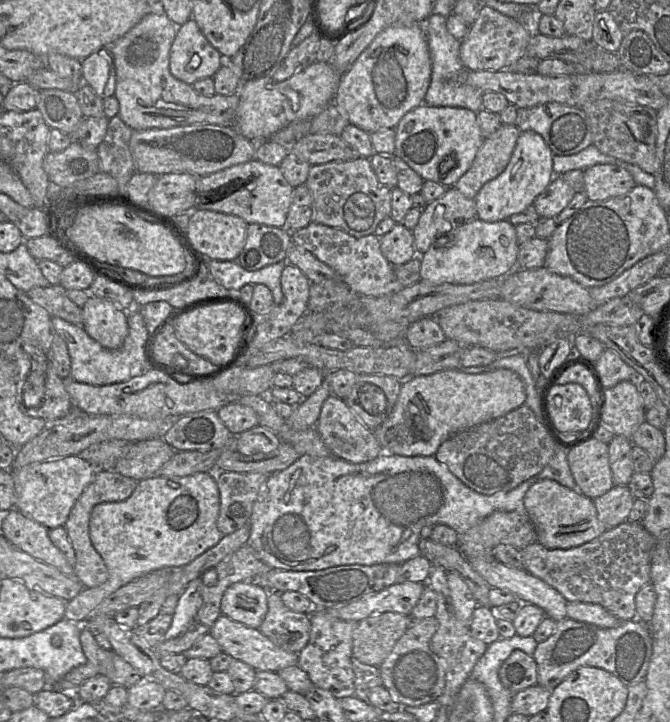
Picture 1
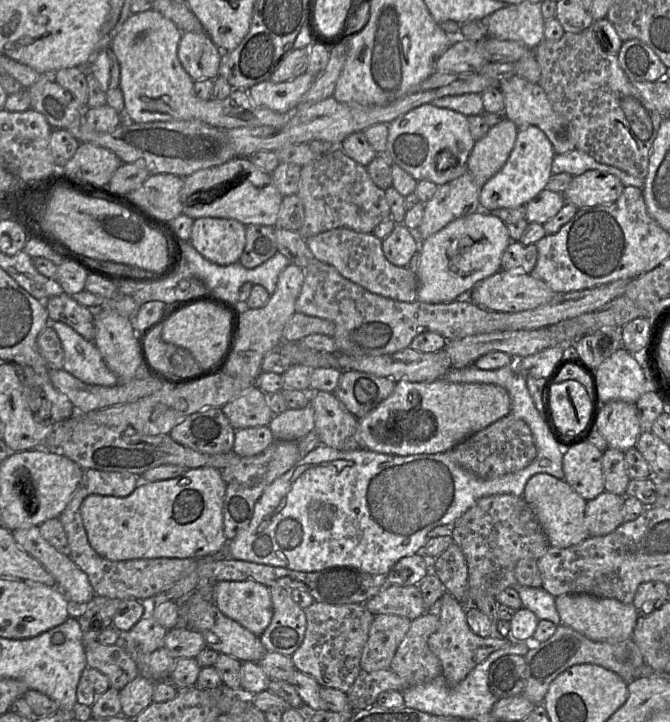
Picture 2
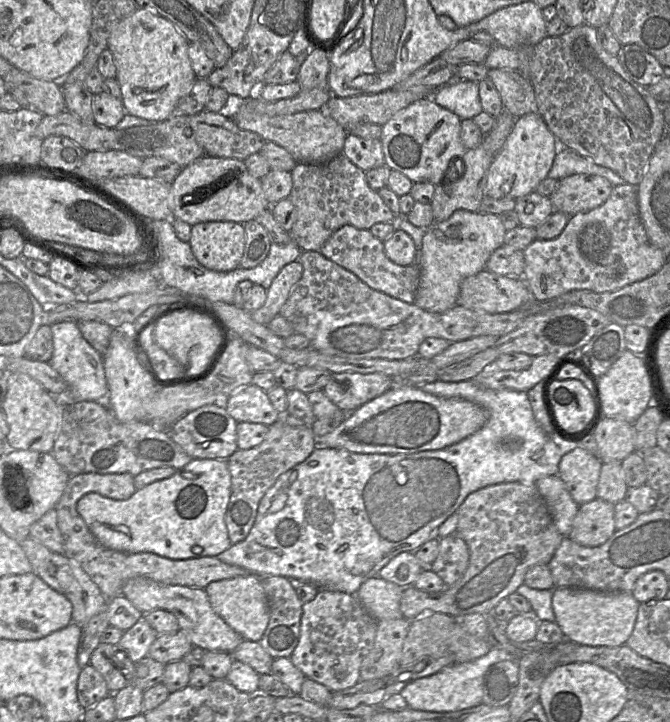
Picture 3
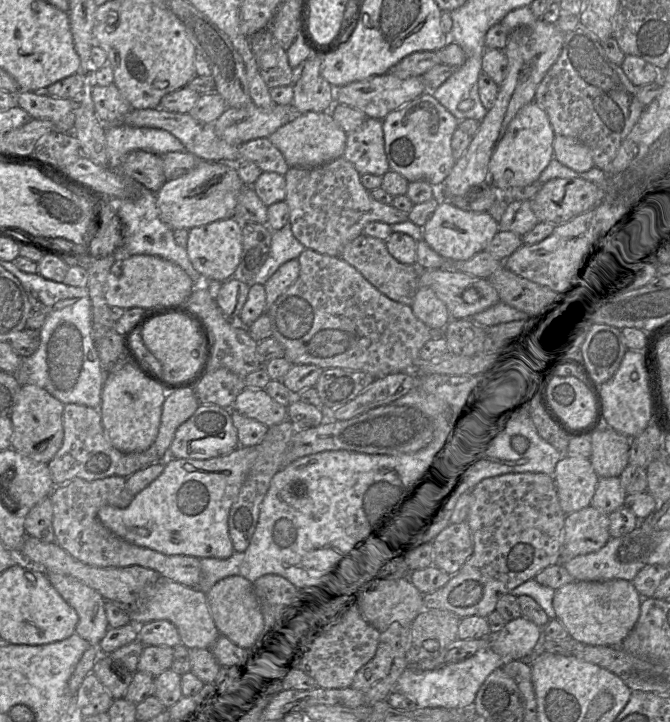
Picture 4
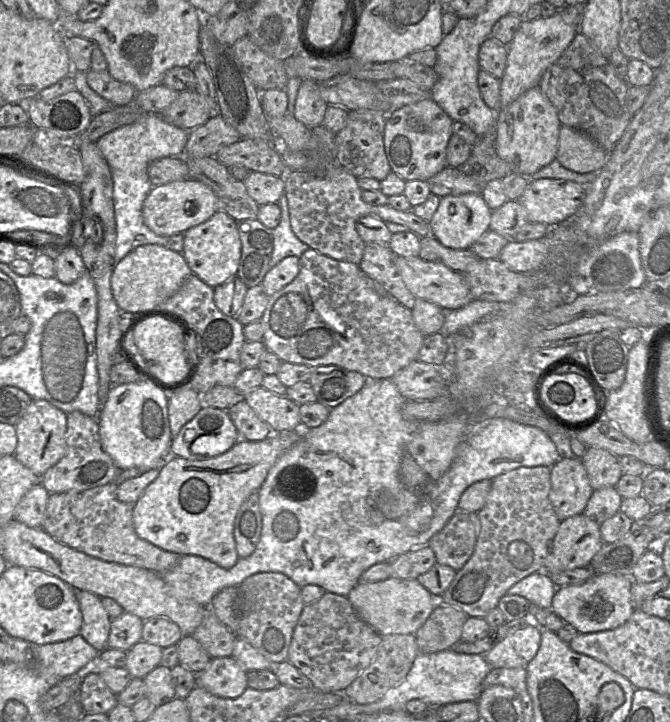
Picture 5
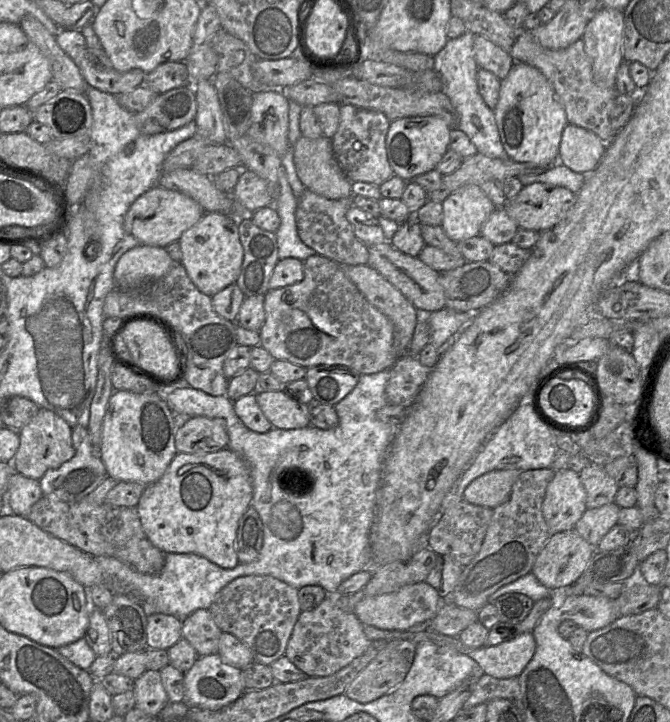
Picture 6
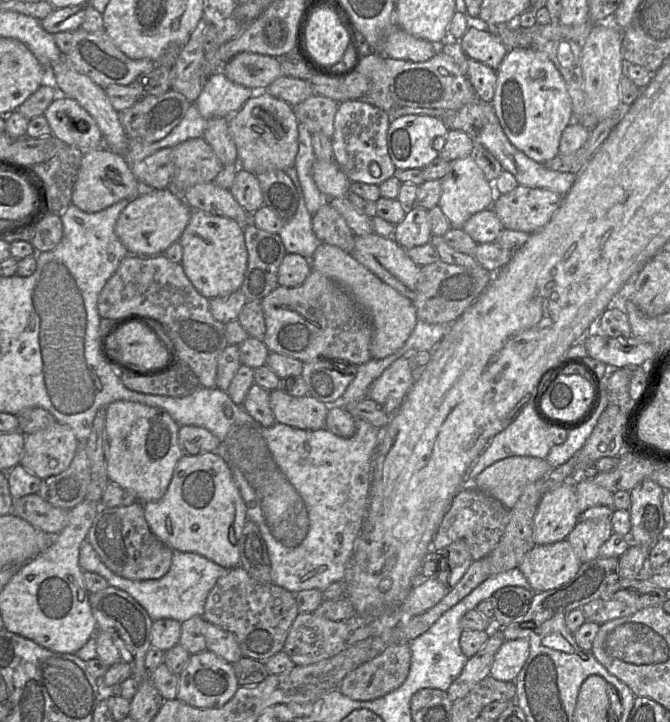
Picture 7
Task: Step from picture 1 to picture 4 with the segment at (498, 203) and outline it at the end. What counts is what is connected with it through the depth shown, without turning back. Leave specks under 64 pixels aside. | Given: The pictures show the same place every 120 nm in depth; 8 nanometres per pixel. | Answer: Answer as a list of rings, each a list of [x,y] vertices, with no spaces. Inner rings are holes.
[[[535,102],[524,106],[510,122],[490,160],[491,182],[501,190],[529,185],[554,159],[555,133],[547,113]]]

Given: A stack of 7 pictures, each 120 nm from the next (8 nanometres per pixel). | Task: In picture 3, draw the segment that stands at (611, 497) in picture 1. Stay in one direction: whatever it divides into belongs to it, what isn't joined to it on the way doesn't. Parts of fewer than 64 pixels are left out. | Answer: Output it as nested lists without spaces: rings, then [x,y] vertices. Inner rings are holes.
[[[597,497],[579,505],[569,538],[582,546],[596,547],[615,531],[615,504]]]

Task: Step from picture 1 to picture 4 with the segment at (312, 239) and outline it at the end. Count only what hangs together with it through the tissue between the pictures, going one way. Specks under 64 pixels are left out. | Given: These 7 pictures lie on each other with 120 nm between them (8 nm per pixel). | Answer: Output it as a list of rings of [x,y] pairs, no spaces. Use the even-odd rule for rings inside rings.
[[[361,234],[344,246],[340,258],[356,268],[373,286],[392,300],[413,306],[418,288],[420,269],[416,265],[396,260],[388,251],[386,241]]]

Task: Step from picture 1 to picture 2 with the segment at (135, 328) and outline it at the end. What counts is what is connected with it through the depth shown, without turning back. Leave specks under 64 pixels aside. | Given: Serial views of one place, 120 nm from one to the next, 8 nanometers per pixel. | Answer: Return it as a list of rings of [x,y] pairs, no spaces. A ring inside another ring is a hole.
[[[50,321],[50,325],[52,325],[62,343],[64,350],[63,369],[65,371],[86,384],[109,387],[119,383],[119,378],[107,367],[94,342],[86,340],[73,328],[60,321]]]

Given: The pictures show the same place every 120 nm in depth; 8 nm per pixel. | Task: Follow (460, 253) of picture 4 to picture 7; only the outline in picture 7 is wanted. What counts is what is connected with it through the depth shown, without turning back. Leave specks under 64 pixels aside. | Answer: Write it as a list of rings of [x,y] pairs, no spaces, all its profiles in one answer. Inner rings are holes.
[[[473,156],[452,160],[449,172],[441,179],[441,184],[442,194],[438,205],[455,228],[462,228],[473,214],[491,208],[497,196],[493,183],[485,178]]]

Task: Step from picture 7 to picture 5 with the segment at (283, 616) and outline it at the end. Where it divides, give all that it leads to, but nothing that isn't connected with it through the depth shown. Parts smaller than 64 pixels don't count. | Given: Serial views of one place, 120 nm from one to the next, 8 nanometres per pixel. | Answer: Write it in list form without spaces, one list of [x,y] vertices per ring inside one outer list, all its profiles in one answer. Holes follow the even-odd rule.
[[[261,572],[246,578],[239,586],[240,619],[235,633],[245,639],[273,664],[288,661],[294,628],[305,606],[301,587],[279,572]]]

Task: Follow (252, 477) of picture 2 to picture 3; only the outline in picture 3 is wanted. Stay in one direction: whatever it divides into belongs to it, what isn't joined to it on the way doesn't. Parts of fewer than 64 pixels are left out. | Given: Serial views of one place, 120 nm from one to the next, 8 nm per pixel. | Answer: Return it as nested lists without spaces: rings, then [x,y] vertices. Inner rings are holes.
[[[280,419],[269,427],[264,441],[248,450],[237,450],[228,459],[231,495],[225,524],[232,544],[243,541],[252,529],[259,503],[278,477],[305,461],[315,449],[315,436],[310,425],[292,427]]]

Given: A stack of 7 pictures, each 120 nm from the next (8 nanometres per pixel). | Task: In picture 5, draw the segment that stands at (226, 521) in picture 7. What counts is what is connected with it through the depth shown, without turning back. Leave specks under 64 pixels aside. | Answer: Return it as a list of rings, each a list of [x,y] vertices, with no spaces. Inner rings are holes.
[[[302,428],[299,431],[285,431],[285,432],[273,432],[268,438],[259,441],[251,442],[244,439],[240,439],[234,446],[227,452],[210,458],[206,460],[192,461],[175,456],[169,456],[160,466],[158,477],[149,484],[137,502],[133,507],[133,526],[136,534],[139,538],[153,544],[154,546],[171,553],[183,555],[195,555],[210,560],[211,562],[217,564],[221,568],[230,569],[232,568],[238,559],[240,558],[237,555],[235,541],[234,541],[234,522],[237,512],[243,502],[253,493],[258,492],[264,483],[270,469],[276,463],[278,458],[291,447],[293,447],[301,438]]]

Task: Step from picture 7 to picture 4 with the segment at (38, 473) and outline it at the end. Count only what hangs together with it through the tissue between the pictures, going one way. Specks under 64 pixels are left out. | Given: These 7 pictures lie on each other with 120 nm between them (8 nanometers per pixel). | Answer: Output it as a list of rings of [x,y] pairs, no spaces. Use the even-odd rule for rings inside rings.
[[[31,384],[21,385],[9,415],[12,423],[11,447],[41,463],[48,464],[63,443],[64,404],[46,390]]]

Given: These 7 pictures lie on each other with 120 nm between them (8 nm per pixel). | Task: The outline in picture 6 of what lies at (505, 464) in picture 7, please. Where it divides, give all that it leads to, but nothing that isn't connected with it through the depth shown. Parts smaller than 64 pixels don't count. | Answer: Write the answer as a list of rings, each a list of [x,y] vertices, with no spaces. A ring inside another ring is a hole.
[[[497,469],[482,474],[467,485],[463,499],[471,504],[495,508],[509,499],[512,486],[521,472],[518,469]]]

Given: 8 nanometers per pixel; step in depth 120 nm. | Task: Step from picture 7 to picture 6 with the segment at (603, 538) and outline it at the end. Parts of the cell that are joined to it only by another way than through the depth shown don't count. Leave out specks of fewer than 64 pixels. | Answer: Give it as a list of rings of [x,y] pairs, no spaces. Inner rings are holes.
[[[615,502],[594,509],[586,509],[575,525],[575,530],[596,547],[608,531],[617,524],[620,507]]]

